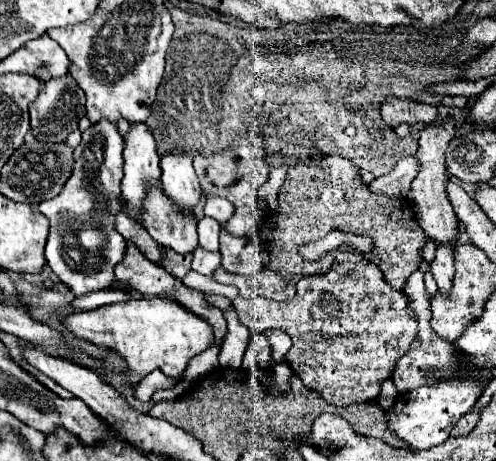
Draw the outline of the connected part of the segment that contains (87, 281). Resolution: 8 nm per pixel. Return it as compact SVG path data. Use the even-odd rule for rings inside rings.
M100 120L90 126L82 134L82 142L74 152L72 176L64 184L64 190L56 198L38 206L38 210L50 220L46 242L48 266L76 296L88 296L94 290L110 288L116 280L114 266L124 258L126 240L116 230L116 216L122 212L122 150L124 138L118 134L114 124Z

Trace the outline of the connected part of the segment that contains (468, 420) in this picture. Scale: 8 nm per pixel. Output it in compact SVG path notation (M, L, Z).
M474 409L472 412L463 415L455 424L450 435L453 437L465 436L476 427L479 418L480 411L478 409Z

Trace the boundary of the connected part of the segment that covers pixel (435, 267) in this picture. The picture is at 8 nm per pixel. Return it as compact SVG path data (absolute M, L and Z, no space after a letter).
M438 246L436 256L430 262L430 270L434 274L434 280L436 280L440 292L450 290L450 282L452 282L452 276L454 276L452 258L454 258L454 246Z

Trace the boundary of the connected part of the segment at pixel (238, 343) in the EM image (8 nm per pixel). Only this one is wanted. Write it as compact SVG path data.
M234 306L224 310L224 318L228 322L228 332L220 350L220 366L236 370L242 366L242 354L250 342L250 334L248 334L248 328L244 328L244 324L238 322L240 318Z

